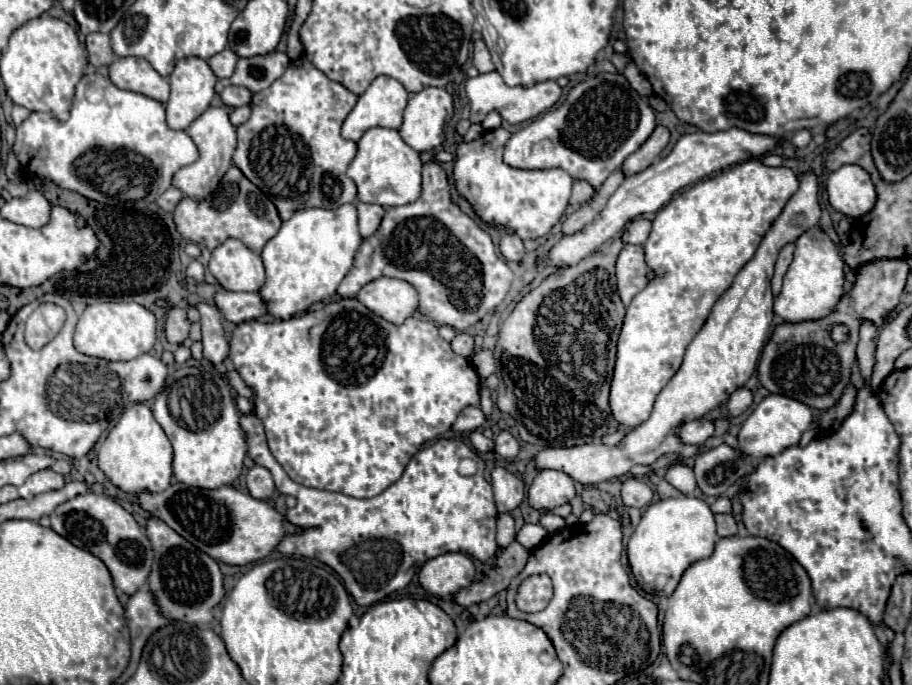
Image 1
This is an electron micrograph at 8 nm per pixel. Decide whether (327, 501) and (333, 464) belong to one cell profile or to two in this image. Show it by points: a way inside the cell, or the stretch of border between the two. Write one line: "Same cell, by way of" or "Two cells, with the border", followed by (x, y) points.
Two cells, with the border (279, 463), (290, 479), (300, 483), (300, 485), (313, 487), (314, 489), (345, 493), (357, 498), (376, 497), (385, 489)

